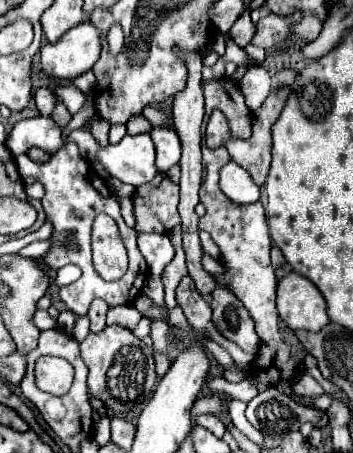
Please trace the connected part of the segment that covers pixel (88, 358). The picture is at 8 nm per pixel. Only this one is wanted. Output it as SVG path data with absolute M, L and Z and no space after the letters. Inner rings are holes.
M110 325L100 333L90 333L80 343L80 355L90 369L88 393L104 401L104 405L112 411L126 413L150 399L158 381L158 375L154 371L152 349L146 347L130 329Z

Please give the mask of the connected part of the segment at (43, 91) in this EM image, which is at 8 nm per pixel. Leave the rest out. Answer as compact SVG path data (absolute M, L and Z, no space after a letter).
M46 87L36 89L36 93L34 93L34 101L36 101L38 111L40 111L42 115L50 117L50 113L52 113L52 109L54 109L54 103L56 103L56 97L54 97Z

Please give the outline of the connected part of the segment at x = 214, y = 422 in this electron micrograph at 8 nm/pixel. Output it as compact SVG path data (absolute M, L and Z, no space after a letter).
M200 415L200 417L196 419L196 423L198 423L200 427L204 427L204 429L208 429L210 433L214 433L216 437L222 437L222 435L226 433L224 421L218 419L216 415Z

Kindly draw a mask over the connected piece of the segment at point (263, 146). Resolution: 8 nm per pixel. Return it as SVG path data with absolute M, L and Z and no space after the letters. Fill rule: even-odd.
M276 89L268 95L268 99L262 103L262 109L254 113L252 121L252 135L242 143L226 141L226 149L230 153L230 159L244 167L256 185L262 185L268 169L270 169L270 149L272 149L272 125L280 117L284 103L288 97L288 89Z

